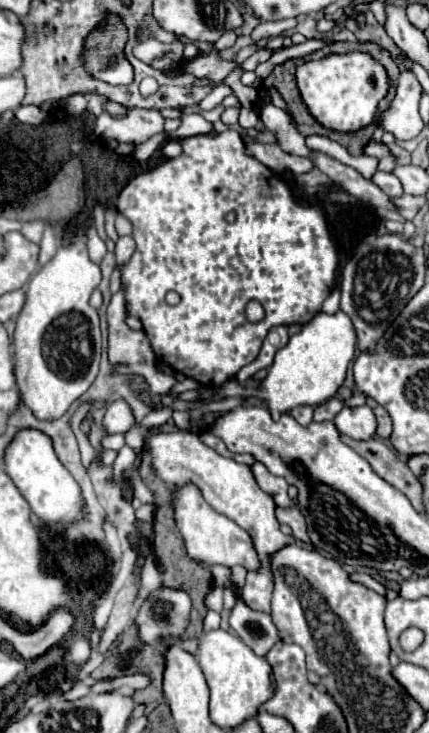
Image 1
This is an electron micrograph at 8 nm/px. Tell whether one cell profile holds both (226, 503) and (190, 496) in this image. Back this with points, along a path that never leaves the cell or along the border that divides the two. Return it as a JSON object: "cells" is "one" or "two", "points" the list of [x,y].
{"cells":"two","points":[[175,488],[185,487],[186,485],[197,487],[206,503],[214,511],[226,515],[226,517],[235,521],[242,529],[248,532],[254,551]]}

